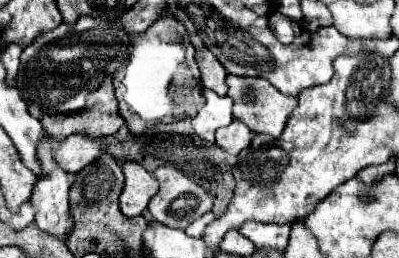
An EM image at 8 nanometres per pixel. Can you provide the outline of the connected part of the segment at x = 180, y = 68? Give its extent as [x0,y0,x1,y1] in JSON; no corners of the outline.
[114,17,204,135]

